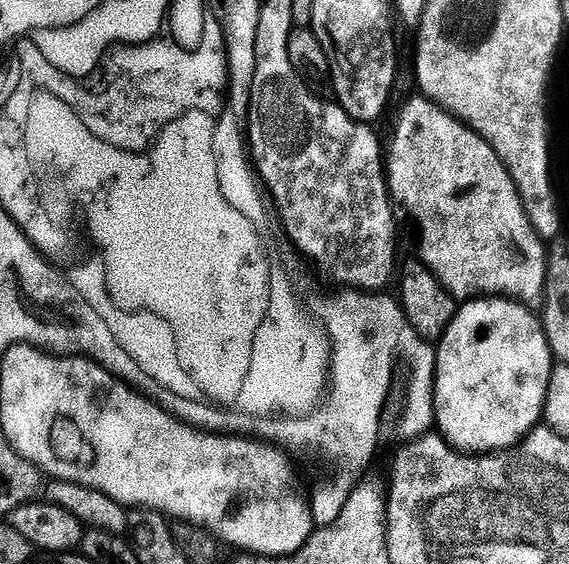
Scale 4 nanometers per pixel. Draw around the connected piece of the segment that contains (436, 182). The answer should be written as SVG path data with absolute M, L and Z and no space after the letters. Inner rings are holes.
M427 98L419 99L410 101L401 110L400 117L396 120L396 129L392 132L392 141L389 144L387 141L386 144L386 175L390 195L397 205L404 204L405 210L416 219L416 224L420 227L419 259L423 260L424 267L429 268L442 281L444 288L457 301L463 302L471 296L509 296L509 301L519 302L525 306L539 305L544 299L548 282L550 255L548 256L547 250L544 249L545 241L536 233L536 228L530 222L528 211L524 209L524 199L520 196L519 188L512 181L508 167L500 159L500 155L474 129L451 116L445 108L434 101Z

